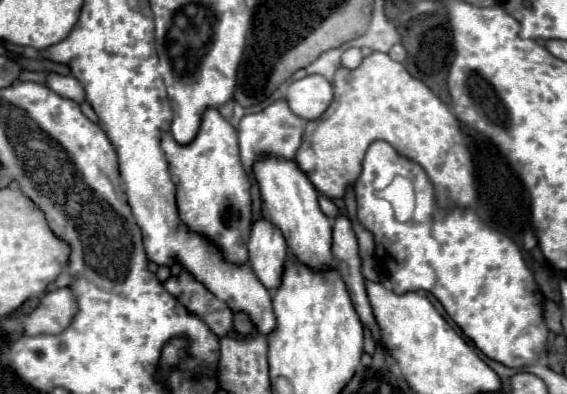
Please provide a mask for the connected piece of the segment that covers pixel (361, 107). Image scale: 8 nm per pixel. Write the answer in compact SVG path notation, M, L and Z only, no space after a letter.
M373 52L373 54L369 54L367 58L363 58L363 62L361 62L355 70L349 70L349 68L343 68L343 66L337 68L335 78L333 78L333 102L331 102L331 106L323 112L323 116L319 116L317 120L309 120L309 122L307 122L307 128L305 128L305 132L303 132L303 142L301 142L301 146L299 146L299 152L295 154L295 162L297 162L299 168L307 174L307 178L311 180L311 184L315 186L317 192L321 192L321 194L327 196L327 198L343 198L345 192L347 192L347 188L353 186L353 184L357 182L357 178L359 178L359 174L361 174L363 156L365 156L369 144L375 142L375 140L385 140L385 142L389 142L401 156L405 156L405 158L417 162L417 164L427 172L429 180L431 180L431 184L433 184L433 188L435 188L435 198L437 198L437 206L439 206L439 208L447 208L447 206L471 208L471 204L473 204L473 200L475 200L473 160L471 160L471 152L469 152L469 148L467 148L467 142L465 142L465 138L463 138L463 134L461 134L461 128L459 128L457 118L449 112L449 108L447 108L447 106L445 106L445 104L443 104L443 102L441 102L441 100L439 100L439 98L437 98L421 80L413 78L413 76L403 68L403 64L391 60L391 58L389 58L387 54L383 54L383 52Z

